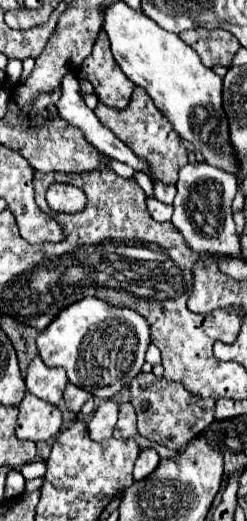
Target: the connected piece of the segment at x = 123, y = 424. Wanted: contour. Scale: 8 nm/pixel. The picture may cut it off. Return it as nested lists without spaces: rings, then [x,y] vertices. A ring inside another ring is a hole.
[[[122,403],[122,405],[120,405],[118,423],[116,423],[116,427],[114,427],[114,437],[116,437],[116,439],[128,439],[128,437],[132,437],[132,439],[136,439],[136,441],[138,441],[140,449],[146,449],[146,447],[156,449],[156,451],[160,453],[160,457],[162,457],[162,459],[176,457],[176,455],[178,455],[178,451],[164,449],[164,447],[160,447],[158,443],[152,443],[152,441],[144,439],[144,437],[136,431],[136,413],[134,413],[134,407],[132,407],[130,403]]]

